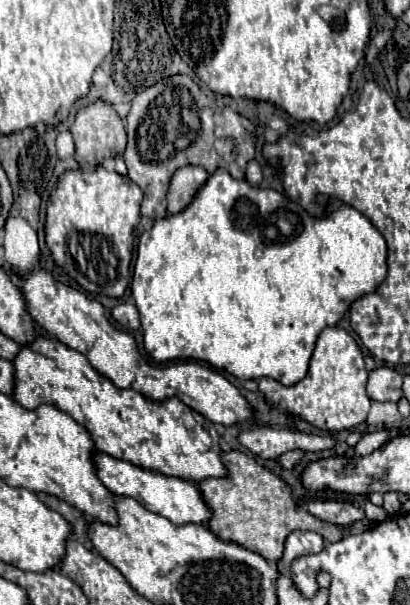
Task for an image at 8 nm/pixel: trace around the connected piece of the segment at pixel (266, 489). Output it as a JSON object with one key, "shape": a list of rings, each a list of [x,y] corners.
{"shape":[[[230,451],[222,455],[222,461],[228,469],[226,479],[204,479],[198,483],[204,501],[212,509],[212,519],[208,523],[210,531],[226,541],[234,541],[268,561],[280,561],[284,553],[286,537],[296,529],[306,529],[322,535],[326,541],[340,541],[344,537],[344,529],[326,521],[316,519],[308,511],[300,511],[292,489],[284,479],[276,477],[270,469],[258,465],[252,457]]]}

